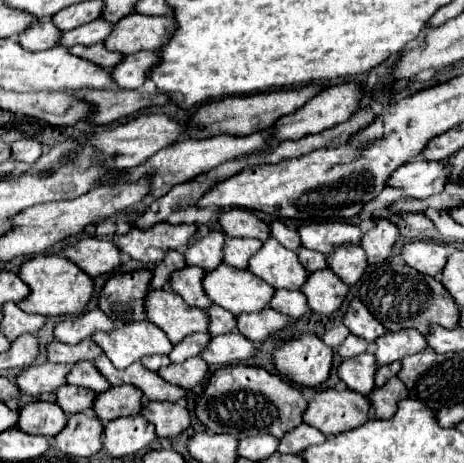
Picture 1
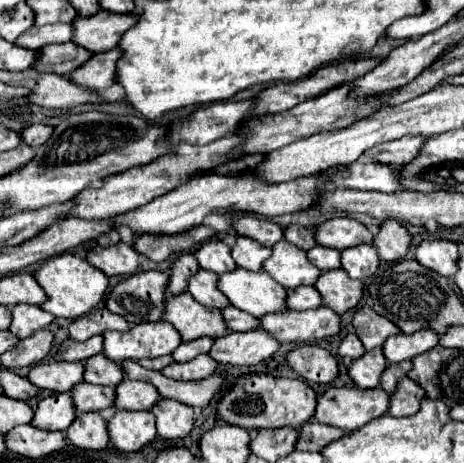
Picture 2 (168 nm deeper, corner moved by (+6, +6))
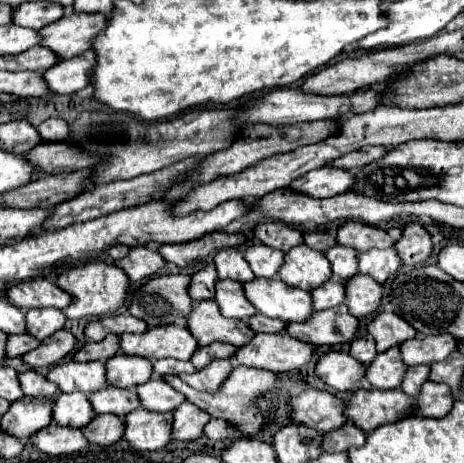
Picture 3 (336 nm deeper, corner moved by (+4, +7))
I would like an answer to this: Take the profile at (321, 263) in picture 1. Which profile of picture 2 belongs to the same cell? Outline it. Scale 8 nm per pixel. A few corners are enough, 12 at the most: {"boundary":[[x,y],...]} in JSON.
{"boundary":[[324,246],[306,252],[318,270],[340,268],[340,252]]}

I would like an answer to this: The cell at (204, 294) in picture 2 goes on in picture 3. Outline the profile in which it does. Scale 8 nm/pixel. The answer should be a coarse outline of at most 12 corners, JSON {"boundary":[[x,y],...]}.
{"boundary":[[218,281],[214,301],[226,317],[246,321],[258,313],[240,281]]}

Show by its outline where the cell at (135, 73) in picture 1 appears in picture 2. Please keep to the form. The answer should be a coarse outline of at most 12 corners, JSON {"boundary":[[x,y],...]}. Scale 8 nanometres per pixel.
{"boundary":[[120,50],[94,54],[72,72],[72,82],[90,90],[116,84]]}

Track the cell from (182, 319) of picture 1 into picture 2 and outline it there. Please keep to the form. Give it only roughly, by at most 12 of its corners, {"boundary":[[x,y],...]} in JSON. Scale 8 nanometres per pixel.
{"boundary":[[188,292],[164,300],[164,320],[182,342],[228,332],[220,310]]}

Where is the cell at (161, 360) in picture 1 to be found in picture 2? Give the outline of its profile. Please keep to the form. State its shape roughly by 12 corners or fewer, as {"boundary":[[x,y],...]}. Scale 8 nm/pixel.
{"boundary":[[172,356],[164,358],[144,358],[140,364],[150,370],[162,370]]}

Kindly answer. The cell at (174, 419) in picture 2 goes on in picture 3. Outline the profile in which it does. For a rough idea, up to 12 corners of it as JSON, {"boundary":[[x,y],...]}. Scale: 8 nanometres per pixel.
{"boundary":[[184,401],[174,411],[174,439],[200,439],[210,415]]}

